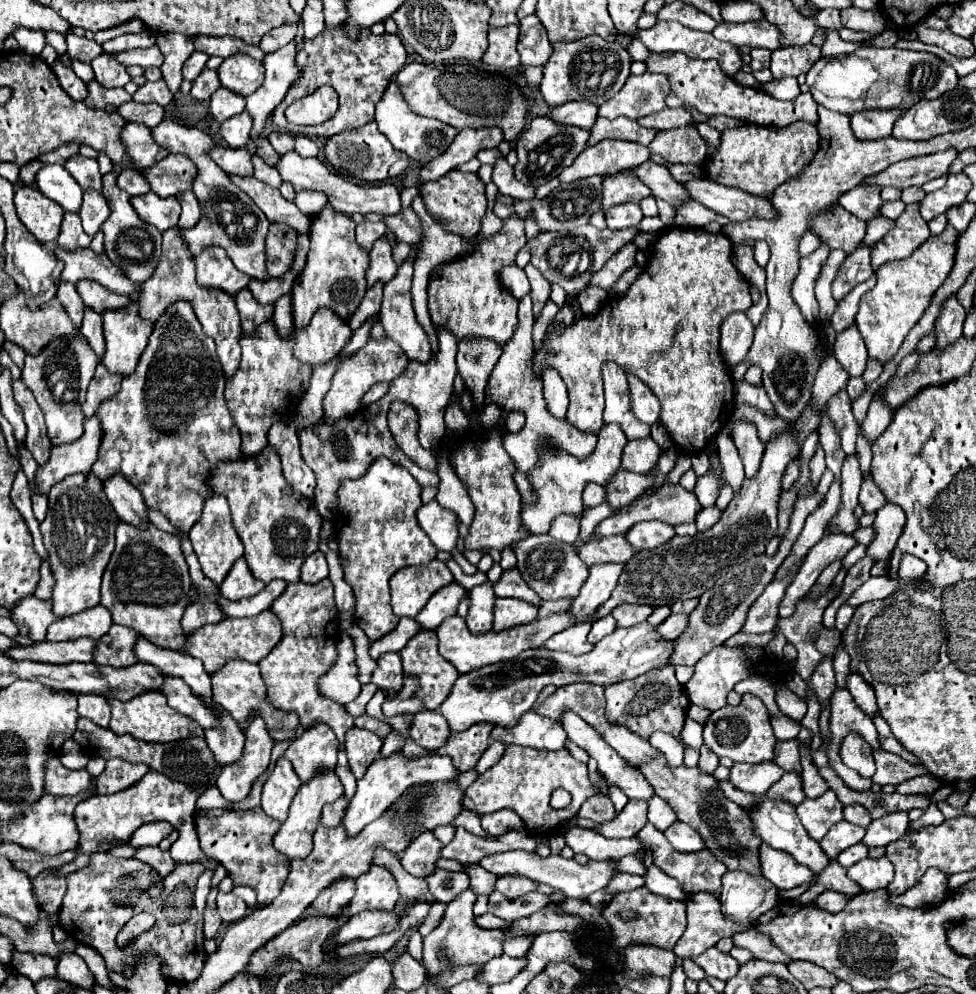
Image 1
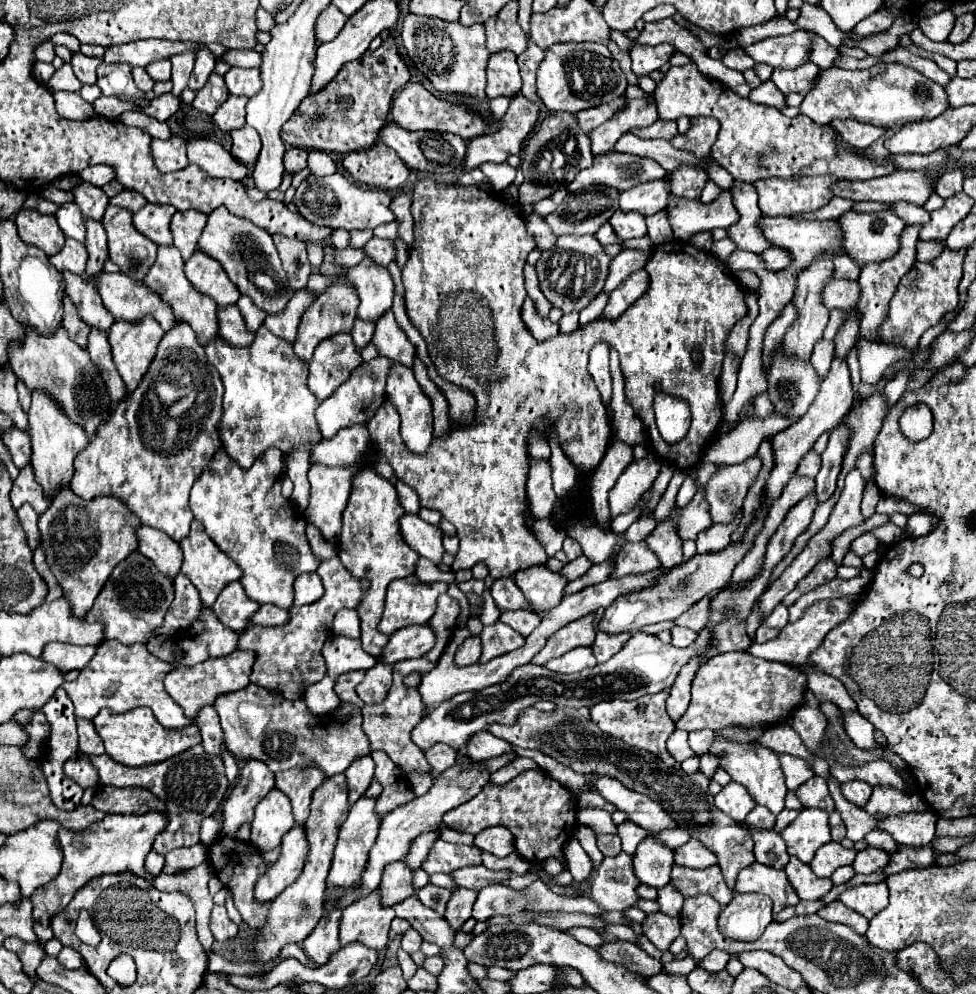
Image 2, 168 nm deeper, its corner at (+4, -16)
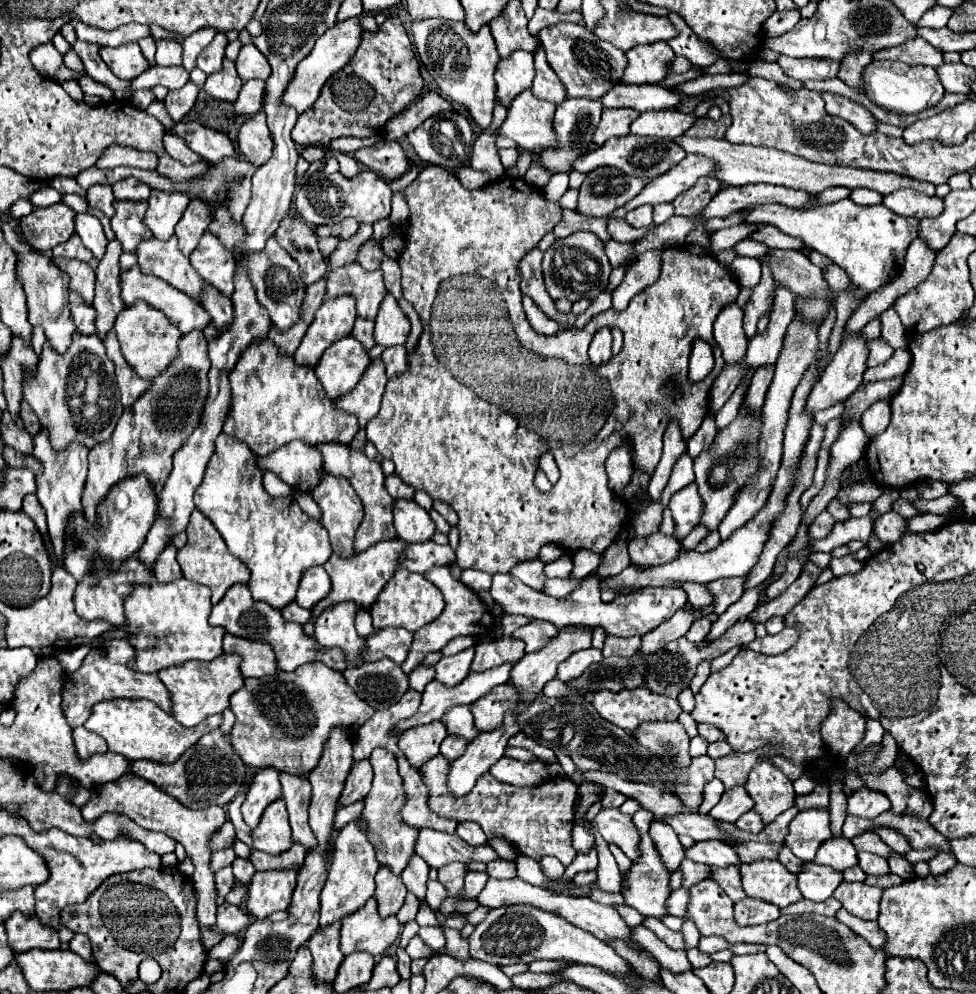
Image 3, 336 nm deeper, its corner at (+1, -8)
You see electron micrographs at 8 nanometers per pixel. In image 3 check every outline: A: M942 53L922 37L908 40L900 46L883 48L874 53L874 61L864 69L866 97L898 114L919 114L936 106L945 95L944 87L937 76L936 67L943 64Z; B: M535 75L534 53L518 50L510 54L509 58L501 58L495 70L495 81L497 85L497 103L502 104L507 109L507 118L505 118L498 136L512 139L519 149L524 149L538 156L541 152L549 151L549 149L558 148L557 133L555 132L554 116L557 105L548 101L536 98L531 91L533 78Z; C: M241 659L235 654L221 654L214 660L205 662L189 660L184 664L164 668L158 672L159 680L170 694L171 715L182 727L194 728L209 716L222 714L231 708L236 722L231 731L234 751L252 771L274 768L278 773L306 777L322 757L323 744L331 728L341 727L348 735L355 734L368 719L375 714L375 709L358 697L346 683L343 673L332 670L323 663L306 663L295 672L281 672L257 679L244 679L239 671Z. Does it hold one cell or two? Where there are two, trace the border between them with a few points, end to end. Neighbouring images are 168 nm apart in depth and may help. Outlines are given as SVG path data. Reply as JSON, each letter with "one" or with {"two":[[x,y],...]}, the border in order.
{"A":{"two":[[874,60],[893,59],[909,64],[930,65],[934,69]]},"B":{"two":[[530,89],[524,89],[511,102],[509,109]]},"C":{"two":[[244,679],[243,684],[229,698],[229,707]]}}

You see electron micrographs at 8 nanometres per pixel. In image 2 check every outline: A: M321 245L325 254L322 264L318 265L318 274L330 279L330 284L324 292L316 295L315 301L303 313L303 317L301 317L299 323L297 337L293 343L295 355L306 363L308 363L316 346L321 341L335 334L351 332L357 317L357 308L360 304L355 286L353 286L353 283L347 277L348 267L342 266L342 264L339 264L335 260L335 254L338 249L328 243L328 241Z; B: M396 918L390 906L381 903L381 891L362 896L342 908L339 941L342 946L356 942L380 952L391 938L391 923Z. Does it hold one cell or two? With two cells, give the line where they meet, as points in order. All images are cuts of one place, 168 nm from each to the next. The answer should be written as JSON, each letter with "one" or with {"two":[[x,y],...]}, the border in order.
{"A":"one","B":"one"}

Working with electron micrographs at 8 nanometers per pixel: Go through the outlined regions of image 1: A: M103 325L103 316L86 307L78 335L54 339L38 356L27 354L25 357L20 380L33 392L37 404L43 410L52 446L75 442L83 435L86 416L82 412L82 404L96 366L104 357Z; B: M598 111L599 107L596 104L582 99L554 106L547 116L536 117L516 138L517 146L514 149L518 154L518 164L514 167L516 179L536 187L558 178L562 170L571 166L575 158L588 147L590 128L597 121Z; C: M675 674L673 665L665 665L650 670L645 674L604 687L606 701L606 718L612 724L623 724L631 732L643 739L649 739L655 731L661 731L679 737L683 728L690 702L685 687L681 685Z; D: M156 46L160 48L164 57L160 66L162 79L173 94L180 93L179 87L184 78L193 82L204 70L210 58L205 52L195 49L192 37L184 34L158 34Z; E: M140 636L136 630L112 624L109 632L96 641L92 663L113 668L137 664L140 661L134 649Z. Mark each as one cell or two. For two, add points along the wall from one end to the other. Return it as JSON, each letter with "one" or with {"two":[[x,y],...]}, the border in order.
{"A":{"two":[[79,333],[88,342],[91,350],[100,361]]},"B":{"two":[[547,115],[556,122],[570,123],[575,126],[584,127],[589,131]]},"C":"one","D":{"two":[[195,49],[181,66],[183,78]]},"E":"one"}

